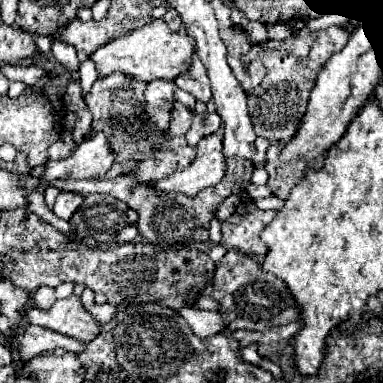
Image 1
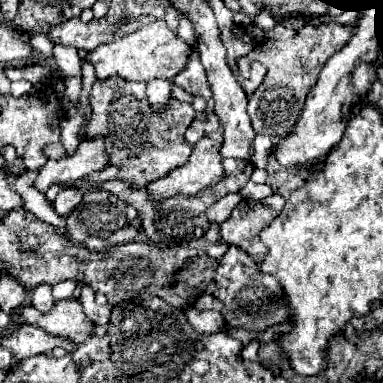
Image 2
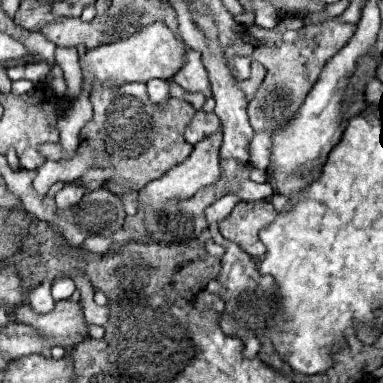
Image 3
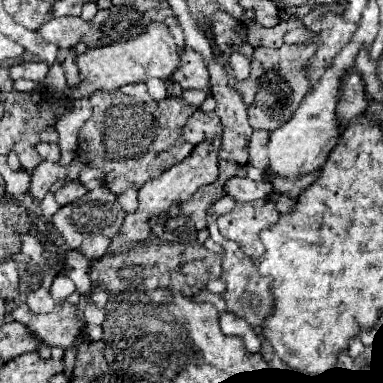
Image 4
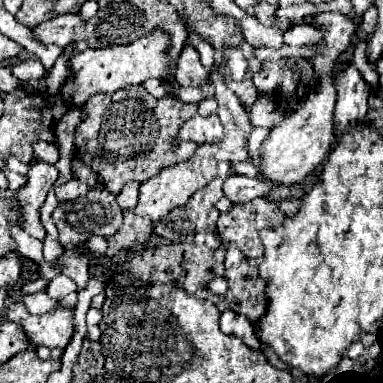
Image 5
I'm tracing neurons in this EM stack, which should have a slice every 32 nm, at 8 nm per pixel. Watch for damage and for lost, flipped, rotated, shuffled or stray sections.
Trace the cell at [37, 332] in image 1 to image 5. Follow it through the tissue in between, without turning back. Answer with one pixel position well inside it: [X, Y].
[8, 340]

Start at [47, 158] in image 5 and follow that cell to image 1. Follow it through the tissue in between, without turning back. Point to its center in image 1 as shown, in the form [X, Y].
[59, 152]

